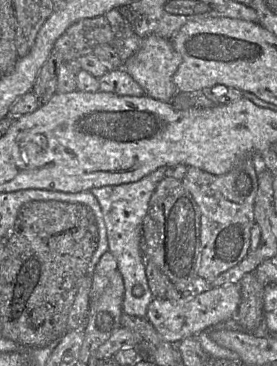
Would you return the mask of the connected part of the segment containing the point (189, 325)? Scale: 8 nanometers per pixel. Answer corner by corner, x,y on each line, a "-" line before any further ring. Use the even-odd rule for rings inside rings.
239,283
210,287
177,302
172,302
167,298
154,297
147,308
145,318
165,341
177,344
185,338
197,337
201,332
225,321
236,319
240,301

